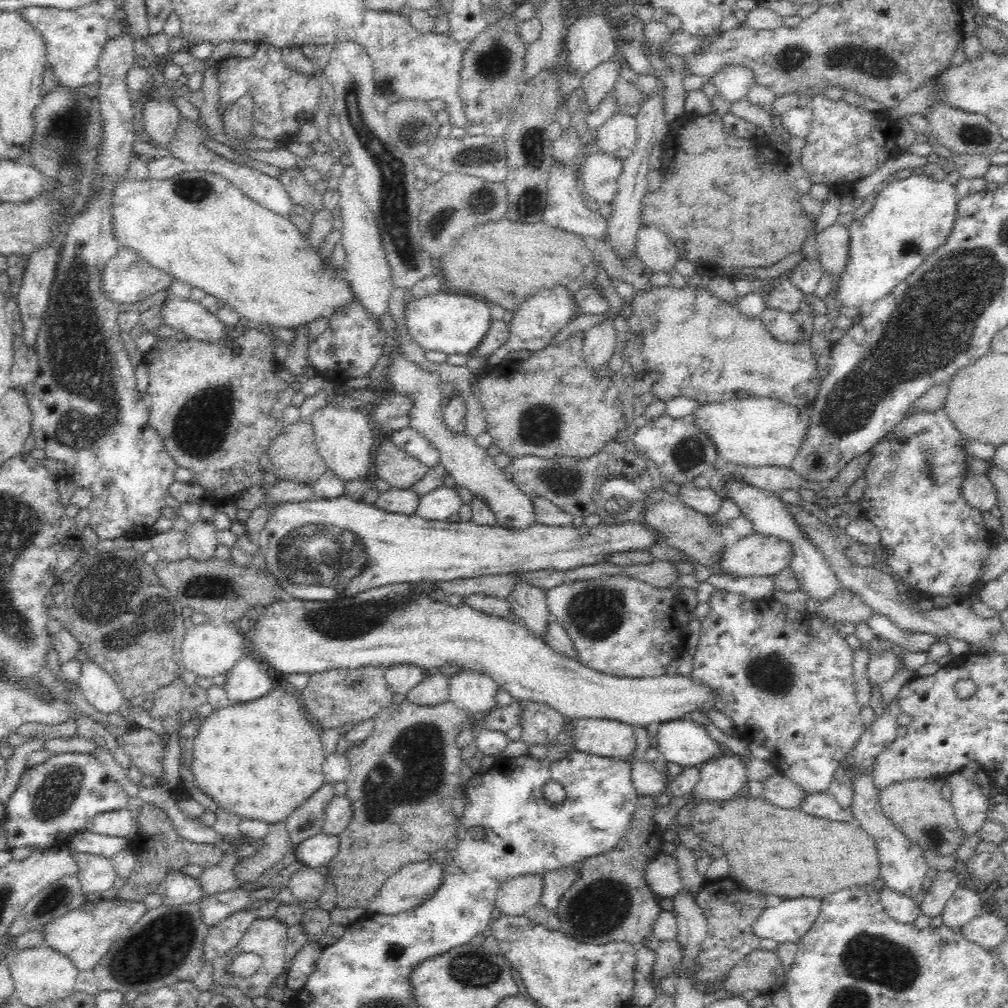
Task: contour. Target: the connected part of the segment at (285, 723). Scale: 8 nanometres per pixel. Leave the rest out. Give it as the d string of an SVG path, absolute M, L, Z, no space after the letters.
M270 690L264 696L246 703L231 703L226 708L214 709L204 718L194 738L191 771L194 784L228 812L241 819L267 823L285 821L300 804L308 800L324 784L322 762L326 758L320 731L302 712L296 696L284 690Z

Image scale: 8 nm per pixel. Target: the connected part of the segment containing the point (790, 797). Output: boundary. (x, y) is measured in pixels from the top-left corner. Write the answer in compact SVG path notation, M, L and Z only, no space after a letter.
M781 772L762 781L762 797L780 808L798 809L807 792Z

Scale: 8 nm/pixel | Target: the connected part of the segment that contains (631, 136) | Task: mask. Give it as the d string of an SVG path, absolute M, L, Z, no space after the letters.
M616 113L598 130L593 138L594 150L604 151L615 158L626 159L637 140L637 117Z

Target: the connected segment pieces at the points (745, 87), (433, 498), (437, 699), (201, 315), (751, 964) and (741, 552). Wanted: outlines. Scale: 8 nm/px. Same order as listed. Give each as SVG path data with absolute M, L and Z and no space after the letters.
M738 63L724 65L710 77L710 81L716 86L717 96L731 103L746 98L748 90L756 84L754 71Z
M442 485L424 494L419 499L415 513L428 520L444 520L452 514L458 514L463 502L456 489L456 487Z
M436 672L425 676L406 694L406 701L416 705L435 705L449 700L448 676Z
M168 297L161 306L162 322L188 337L215 343L227 339L229 327L200 302Z
M756 949L746 955L729 973L722 990L741 996L749 990L773 994L785 989L787 973L775 950Z
M752 533L724 548L720 569L729 576L772 576L792 562L792 545L774 535Z

